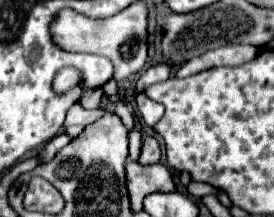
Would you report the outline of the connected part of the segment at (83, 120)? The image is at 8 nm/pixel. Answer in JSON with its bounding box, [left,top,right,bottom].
[64,103,104,128]

